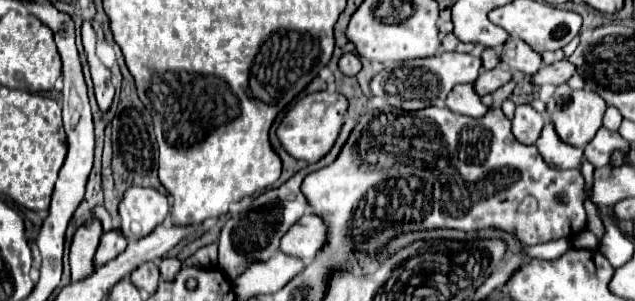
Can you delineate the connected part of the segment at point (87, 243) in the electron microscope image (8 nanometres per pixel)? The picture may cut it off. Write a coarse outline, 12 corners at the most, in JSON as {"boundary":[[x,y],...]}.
{"boundary":[[95,216],[77,228],[69,252],[73,282],[93,272],[103,234]]}

